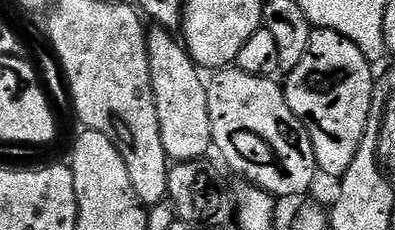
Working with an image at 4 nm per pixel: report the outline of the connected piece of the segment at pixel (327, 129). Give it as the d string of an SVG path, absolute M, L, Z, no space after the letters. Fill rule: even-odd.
M316 28L298 68L287 71L288 82L283 83L286 100L306 128L310 144L314 144L317 171L321 175L329 174L332 180L340 179L346 168L350 168L354 152L358 152L358 144L362 144L376 87L372 70L373 63L368 62L350 40L333 30Z

